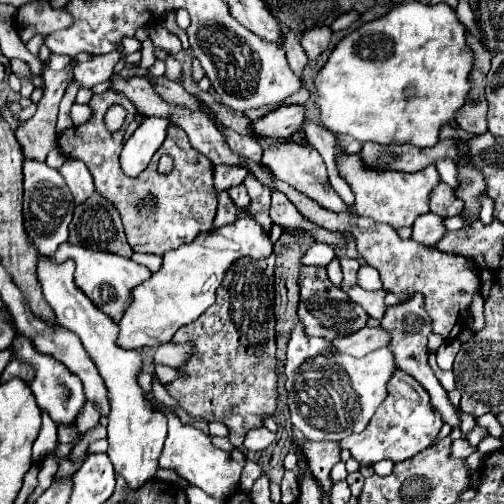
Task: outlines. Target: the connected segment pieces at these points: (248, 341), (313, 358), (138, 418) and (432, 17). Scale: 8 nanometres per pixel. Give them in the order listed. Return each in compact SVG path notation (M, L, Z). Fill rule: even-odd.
M230 268L224 282L218 286L216 302L196 320L182 326L174 334L174 342L194 340L194 356L186 362L184 372L188 378L174 380L166 386L168 394L180 402L180 406L194 418L206 422L222 422L228 426L230 442L234 448L242 446L242 440L250 428L262 426L264 414L274 414L276 410L276 342L274 342L274 276L264 268Z
M296 320L296 326L288 340L286 352L286 392L288 392L288 410L292 416L292 424L302 432L306 440L344 440L354 432L362 432L370 418L374 416L376 408L386 398L386 382L394 374L396 364L390 348L374 350L362 358L352 358L342 352L334 352L334 346L324 338L306 336L302 322Z
M38 256L38 280L42 284L46 302L52 306L58 318L58 324L72 330L82 340L84 350L98 366L106 382L112 408L108 416L108 456L114 464L116 474L120 474L130 488L140 488L144 482L156 476L158 458L166 440L166 416L152 408L138 384L138 372L142 372L140 350L118 348L118 324L100 312L92 300L74 284L74 260L58 264L54 260Z
M398 4L386 16L360 26L338 42L326 66L316 74L318 104L324 126L336 134L348 134L358 142L434 146L440 140L440 128L456 118L470 92L474 52L468 46L466 38L466 26L446 4ZM372 36L378 36L378 52L368 52L368 56L360 56L360 42Z

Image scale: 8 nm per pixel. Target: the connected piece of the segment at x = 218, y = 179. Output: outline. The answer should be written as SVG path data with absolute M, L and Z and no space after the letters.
M226 164L214 166L214 186L216 186L216 190L228 190L236 184L242 184L244 176L248 176L246 168L238 166L238 164L234 164L234 166L226 166Z

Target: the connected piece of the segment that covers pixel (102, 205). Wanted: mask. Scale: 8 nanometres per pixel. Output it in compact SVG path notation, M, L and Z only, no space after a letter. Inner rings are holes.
M94 192L84 204L76 206L70 222L68 244L112 252L124 258L134 254L126 242L118 210L98 192Z

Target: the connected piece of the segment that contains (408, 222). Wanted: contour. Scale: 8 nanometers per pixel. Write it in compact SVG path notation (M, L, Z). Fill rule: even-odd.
M340 152L336 154L336 162L338 162L340 176L350 184L356 196L354 210L358 216L366 216L376 222L390 224L392 228L398 230L402 226L412 226L420 214L430 212L430 188L434 188L434 184L440 182L440 174L434 166L428 166L422 172L414 172L414 174L374 172L374 170L364 168L358 154L348 156Z

